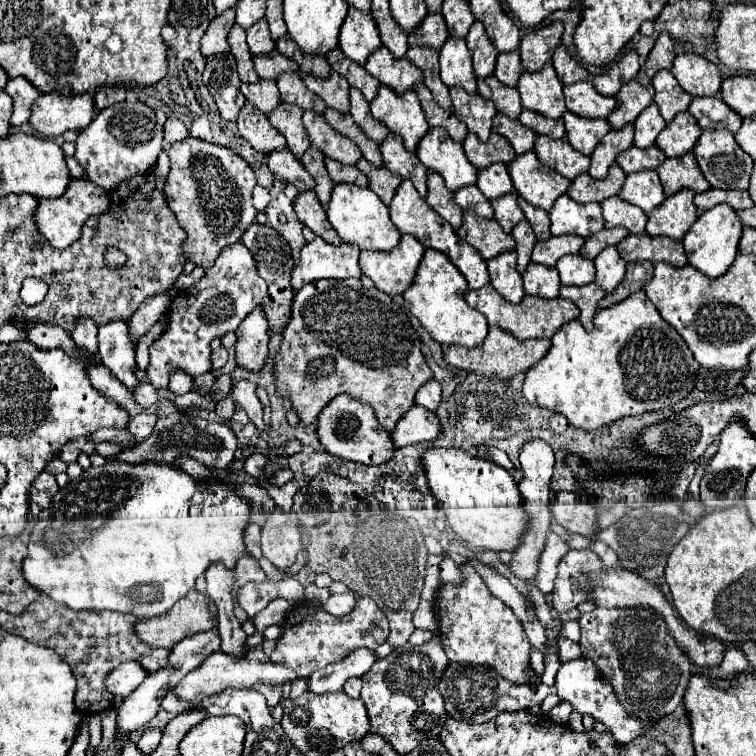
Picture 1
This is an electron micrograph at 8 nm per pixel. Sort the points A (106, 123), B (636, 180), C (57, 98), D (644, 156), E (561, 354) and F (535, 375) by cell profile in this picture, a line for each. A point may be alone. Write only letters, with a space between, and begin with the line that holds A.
A
B
C
D
E F

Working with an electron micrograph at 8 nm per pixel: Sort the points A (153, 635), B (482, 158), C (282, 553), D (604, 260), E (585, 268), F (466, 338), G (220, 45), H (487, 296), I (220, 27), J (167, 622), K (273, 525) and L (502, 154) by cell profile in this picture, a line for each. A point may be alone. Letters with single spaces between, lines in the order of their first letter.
A J
B L
C K
D
E
F
G I
H

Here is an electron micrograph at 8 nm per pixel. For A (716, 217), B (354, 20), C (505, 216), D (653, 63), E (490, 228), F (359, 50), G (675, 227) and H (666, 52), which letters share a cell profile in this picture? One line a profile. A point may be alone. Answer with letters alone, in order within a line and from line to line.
A
B F
C
D H
E
G

